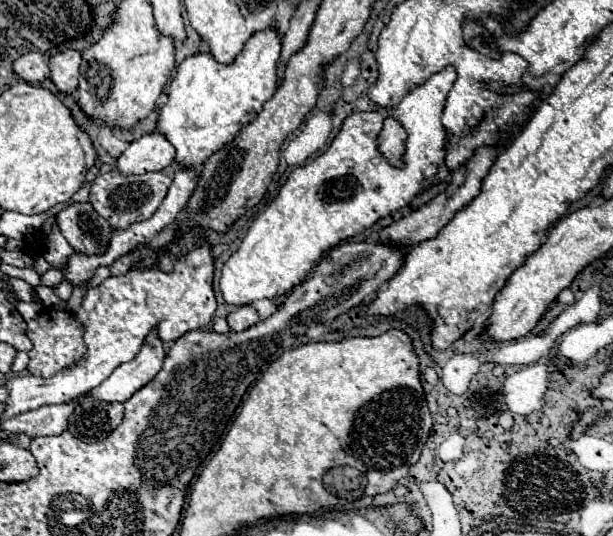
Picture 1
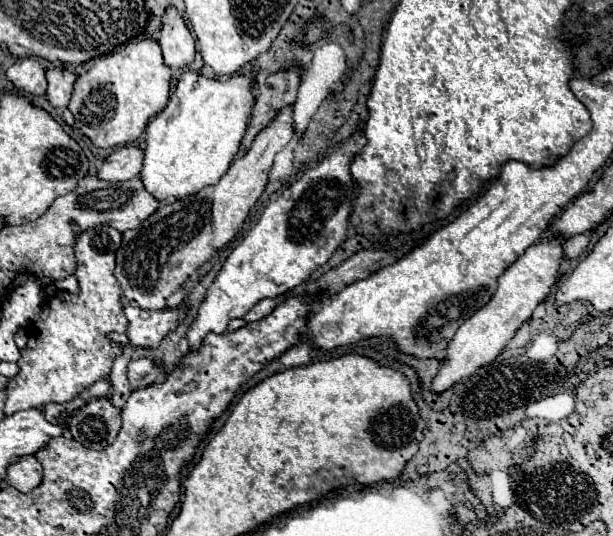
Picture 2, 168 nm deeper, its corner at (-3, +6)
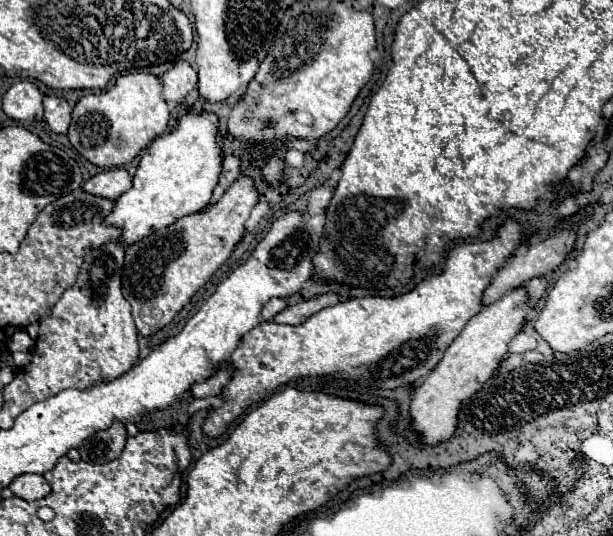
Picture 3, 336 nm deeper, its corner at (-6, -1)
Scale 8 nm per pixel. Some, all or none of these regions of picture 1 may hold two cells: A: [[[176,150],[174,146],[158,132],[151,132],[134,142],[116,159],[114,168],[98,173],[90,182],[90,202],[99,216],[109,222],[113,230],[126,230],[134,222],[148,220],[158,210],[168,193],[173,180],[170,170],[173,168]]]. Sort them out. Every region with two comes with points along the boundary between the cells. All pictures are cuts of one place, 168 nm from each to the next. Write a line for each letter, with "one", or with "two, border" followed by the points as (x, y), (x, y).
A: two, border (113, 168), (125, 175), (158, 170), (169, 172)

